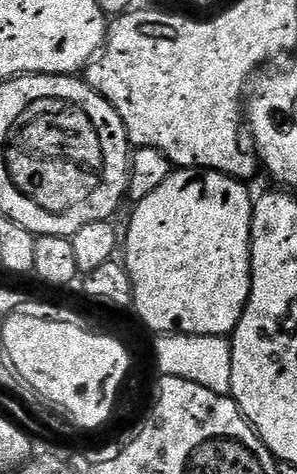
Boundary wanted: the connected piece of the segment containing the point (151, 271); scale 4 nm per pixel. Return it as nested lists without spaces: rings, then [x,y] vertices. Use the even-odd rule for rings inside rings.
[[[186,167],[183,169],[173,170],[170,177],[166,177],[166,181],[162,181],[162,185],[158,185],[158,189],[154,189],[154,193],[150,193],[150,197],[146,197],[141,203],[135,204],[131,209],[132,220],[128,223],[128,235],[123,236],[122,239],[122,262],[124,267],[130,273],[130,281],[132,282],[132,307],[136,315],[145,323],[146,326],[152,330],[152,333],[175,333],[177,335],[222,335],[225,337],[231,336],[235,331],[238,321],[242,317],[244,307],[248,304],[250,297],[250,285],[252,284],[252,204],[254,202],[254,195],[247,191],[245,184],[239,179],[231,179],[228,175],[223,175],[217,171],[206,171],[198,167]]]

